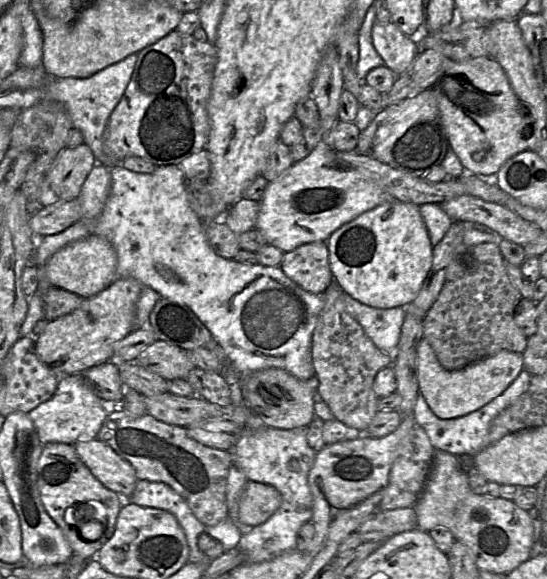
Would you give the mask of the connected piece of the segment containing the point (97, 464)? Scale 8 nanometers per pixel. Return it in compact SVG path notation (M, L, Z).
M97 439L73 445L82 462L106 488L121 497L132 495L138 478L128 461Z

